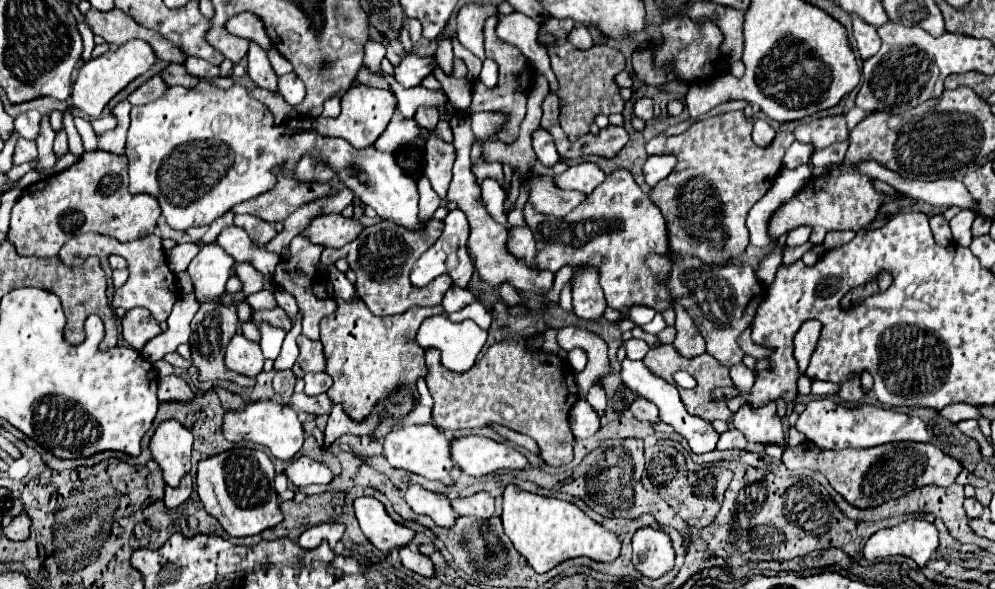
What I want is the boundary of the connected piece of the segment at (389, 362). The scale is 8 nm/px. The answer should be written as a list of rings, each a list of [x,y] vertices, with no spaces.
[[[339,300],[337,304],[339,308],[335,310],[335,314],[321,320],[321,344],[323,344],[323,356],[325,356],[325,372],[333,378],[333,386],[327,390],[329,398],[335,404],[343,404],[345,412],[353,420],[363,420],[369,412],[381,412],[381,408],[377,408],[377,400],[385,396],[385,392],[389,392],[389,388],[395,388],[397,384],[409,384],[413,388],[413,394],[419,398],[415,390],[415,382],[417,378],[427,374],[427,368],[425,368],[423,348],[415,344],[415,334],[417,334],[421,320],[433,314],[441,314],[443,308],[441,306],[409,308],[401,314],[393,314],[391,318],[383,318],[383,316],[375,316],[361,300],[353,300],[353,302]]]

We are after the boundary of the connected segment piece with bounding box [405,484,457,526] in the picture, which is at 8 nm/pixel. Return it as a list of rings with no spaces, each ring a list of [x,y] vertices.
[[[409,484],[405,488],[405,502],[413,508],[413,512],[433,518],[439,526],[451,526],[457,518],[445,494],[425,490],[419,484]]]

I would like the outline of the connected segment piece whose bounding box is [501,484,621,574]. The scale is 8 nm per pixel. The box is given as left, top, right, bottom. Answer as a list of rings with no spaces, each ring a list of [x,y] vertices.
[[[507,484],[503,492],[503,528],[513,546],[535,572],[547,572],[559,562],[575,556],[587,556],[591,560],[611,562],[619,556],[619,538],[617,534],[605,530],[601,524],[591,520],[575,504],[557,500],[551,496],[539,496],[535,492],[525,492],[515,484]]]

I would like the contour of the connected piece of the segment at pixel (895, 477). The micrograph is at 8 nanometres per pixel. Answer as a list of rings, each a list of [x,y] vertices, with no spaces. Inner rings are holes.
[[[803,442],[799,446],[789,446],[783,450],[783,464],[789,470],[795,468],[811,468],[821,472],[829,484],[853,506],[871,508],[879,506],[891,498],[899,498],[913,488],[925,484],[951,486],[959,472],[963,470],[961,462],[953,456],[945,454],[933,444],[923,442],[897,442],[897,444],[881,444],[875,448],[861,450],[821,450],[811,442]]]

